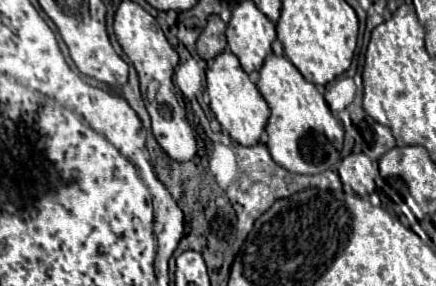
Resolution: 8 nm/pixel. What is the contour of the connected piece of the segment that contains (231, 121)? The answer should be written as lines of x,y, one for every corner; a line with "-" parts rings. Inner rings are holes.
221,52
217,54
211,64
207,66
207,84
205,90
211,98
211,110
215,118
221,122
221,126
227,130
227,134
239,142
241,146
253,146
259,142
267,118
269,118
269,106
265,98
259,94
257,86
249,80
247,72
241,70
241,64
237,62
237,56
231,52

